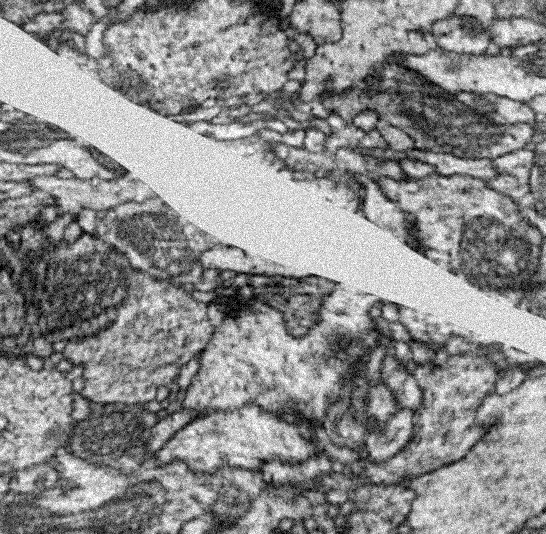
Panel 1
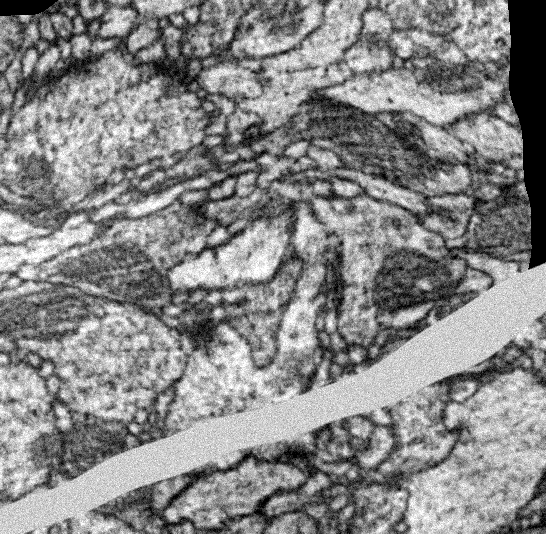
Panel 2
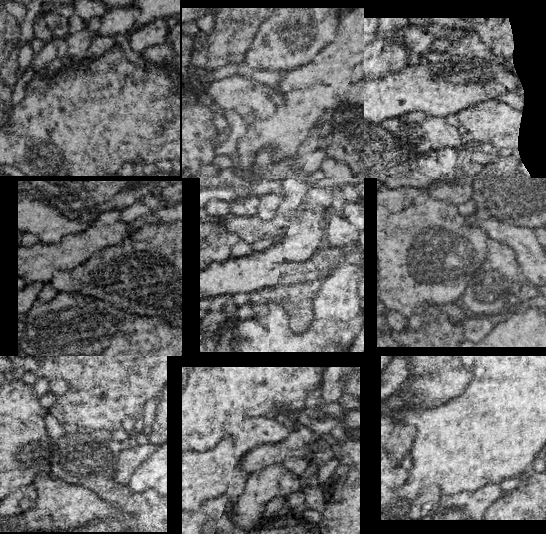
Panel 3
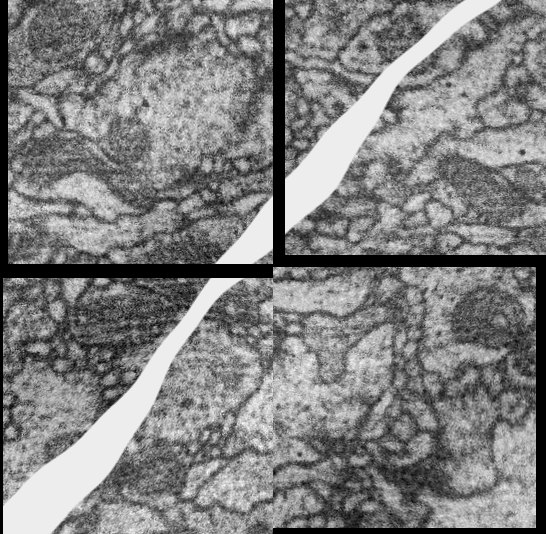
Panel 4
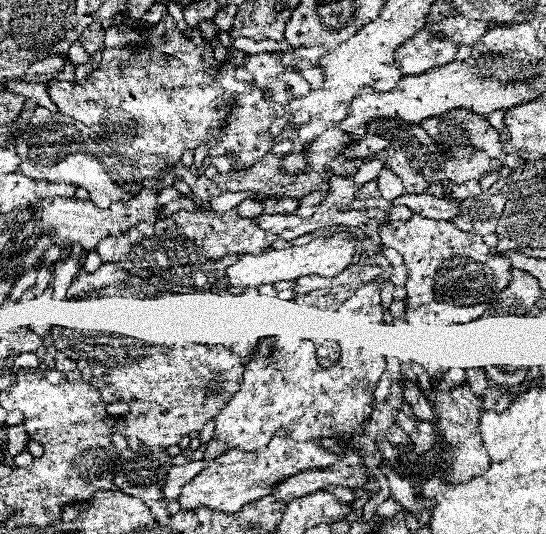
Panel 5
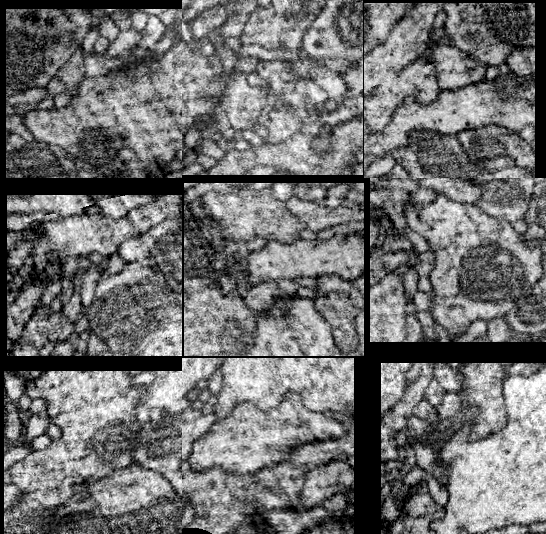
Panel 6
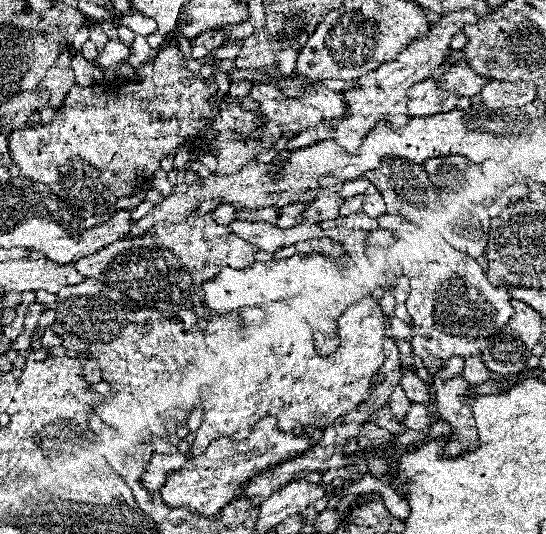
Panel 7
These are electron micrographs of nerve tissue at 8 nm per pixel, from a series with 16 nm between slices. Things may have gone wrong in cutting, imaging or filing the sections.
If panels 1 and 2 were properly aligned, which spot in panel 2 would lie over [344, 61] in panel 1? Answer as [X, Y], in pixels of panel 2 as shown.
[270, 109]

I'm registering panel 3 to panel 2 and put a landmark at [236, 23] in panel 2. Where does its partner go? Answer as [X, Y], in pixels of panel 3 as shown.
[253, 33]

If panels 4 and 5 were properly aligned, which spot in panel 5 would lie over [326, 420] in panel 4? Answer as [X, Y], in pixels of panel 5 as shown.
[333, 414]

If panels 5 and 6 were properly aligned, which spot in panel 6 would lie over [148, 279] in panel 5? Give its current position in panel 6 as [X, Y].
[173, 273]

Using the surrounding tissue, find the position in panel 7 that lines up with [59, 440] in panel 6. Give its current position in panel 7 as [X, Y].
[7, 430]

